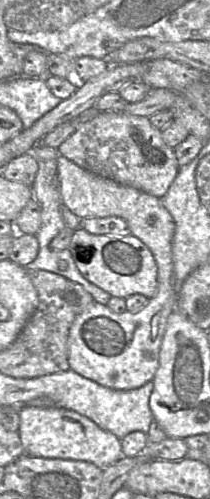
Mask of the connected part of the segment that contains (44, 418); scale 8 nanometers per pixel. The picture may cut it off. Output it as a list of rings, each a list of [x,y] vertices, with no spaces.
[[[24,405],[19,410],[19,435],[30,456],[87,461],[104,469],[123,456],[121,439],[102,429],[90,418],[60,406],[39,408]]]

